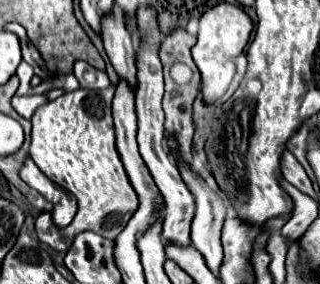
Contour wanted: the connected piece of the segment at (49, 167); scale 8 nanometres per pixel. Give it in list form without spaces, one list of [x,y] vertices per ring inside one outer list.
[[[113,87],[99,91],[77,89],[41,105],[31,119],[31,159],[53,183],[77,197],[79,211],[67,227],[37,229],[39,241],[55,251],[65,253],[75,235],[83,231],[115,239],[137,209],[137,193],[133,191],[115,149],[115,127],[111,117],[113,95]]]

